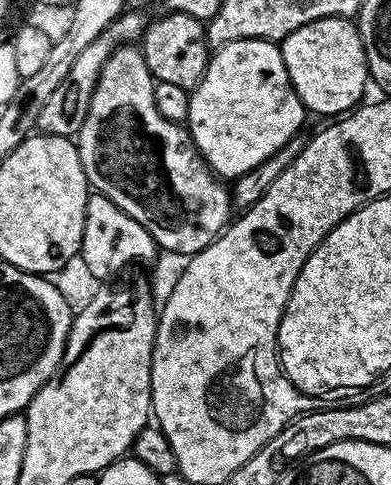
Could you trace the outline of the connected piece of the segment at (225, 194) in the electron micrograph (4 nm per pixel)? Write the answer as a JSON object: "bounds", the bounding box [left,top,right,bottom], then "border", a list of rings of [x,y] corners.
{"bounds":[76,43,231,255],"border":[[[130,43],[119,45],[104,63],[94,94],[90,97],[88,115],[76,138],[78,154],[91,190],[104,194],[109,201],[116,203],[116,207],[120,207],[120,211],[136,219],[136,223],[152,235],[159,250],[193,255],[211,245],[219,233],[231,224],[231,190],[222,186],[225,184],[206,164],[190,137],[189,128],[160,115],[154,98],[155,84],[141,48]]]}

